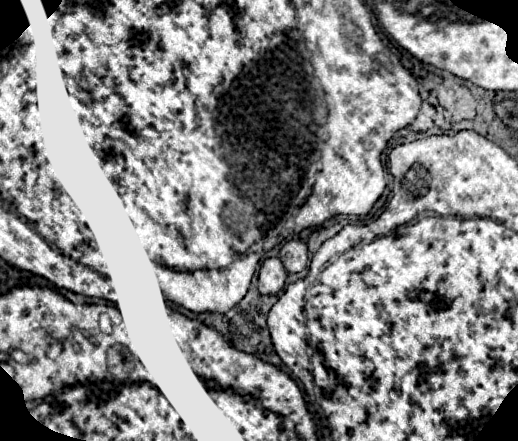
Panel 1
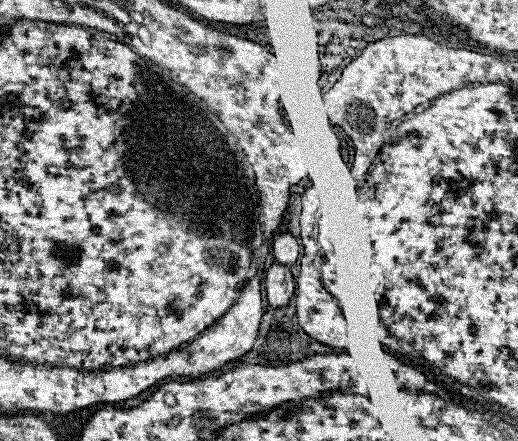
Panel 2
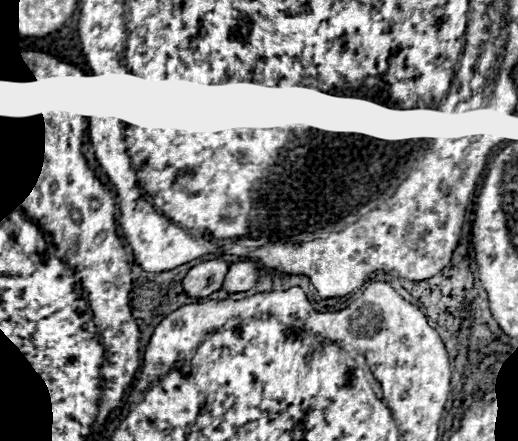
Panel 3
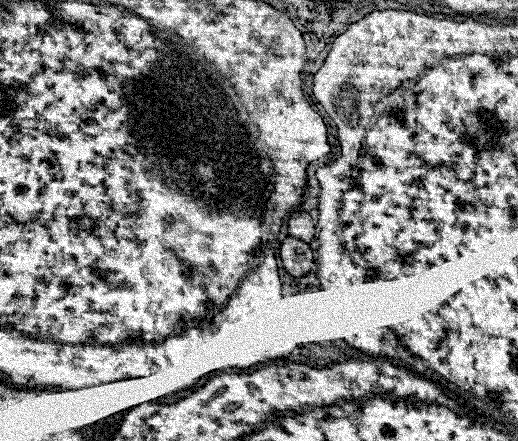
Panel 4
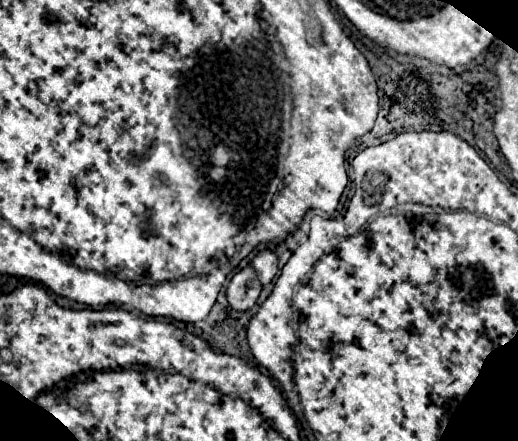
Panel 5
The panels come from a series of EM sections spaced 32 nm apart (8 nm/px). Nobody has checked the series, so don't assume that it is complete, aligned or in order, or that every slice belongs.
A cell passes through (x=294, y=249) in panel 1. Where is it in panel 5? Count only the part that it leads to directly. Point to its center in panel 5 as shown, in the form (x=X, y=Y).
(x=265, y=263)

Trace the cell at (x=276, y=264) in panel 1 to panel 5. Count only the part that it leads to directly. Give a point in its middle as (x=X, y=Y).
(x=243, y=290)

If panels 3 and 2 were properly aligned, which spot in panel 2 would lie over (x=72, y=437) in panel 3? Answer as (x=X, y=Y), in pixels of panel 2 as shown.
(x=459, y=417)

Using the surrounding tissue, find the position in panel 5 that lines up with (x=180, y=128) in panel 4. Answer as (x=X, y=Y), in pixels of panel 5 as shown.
(x=226, y=109)

